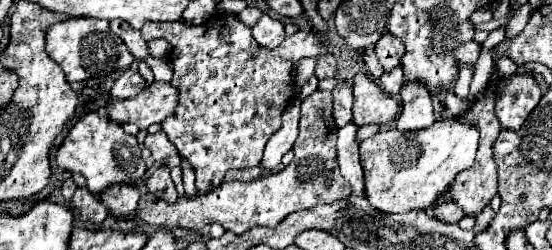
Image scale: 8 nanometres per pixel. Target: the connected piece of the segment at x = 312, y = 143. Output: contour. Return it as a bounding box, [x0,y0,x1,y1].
[138,90,350,234]

